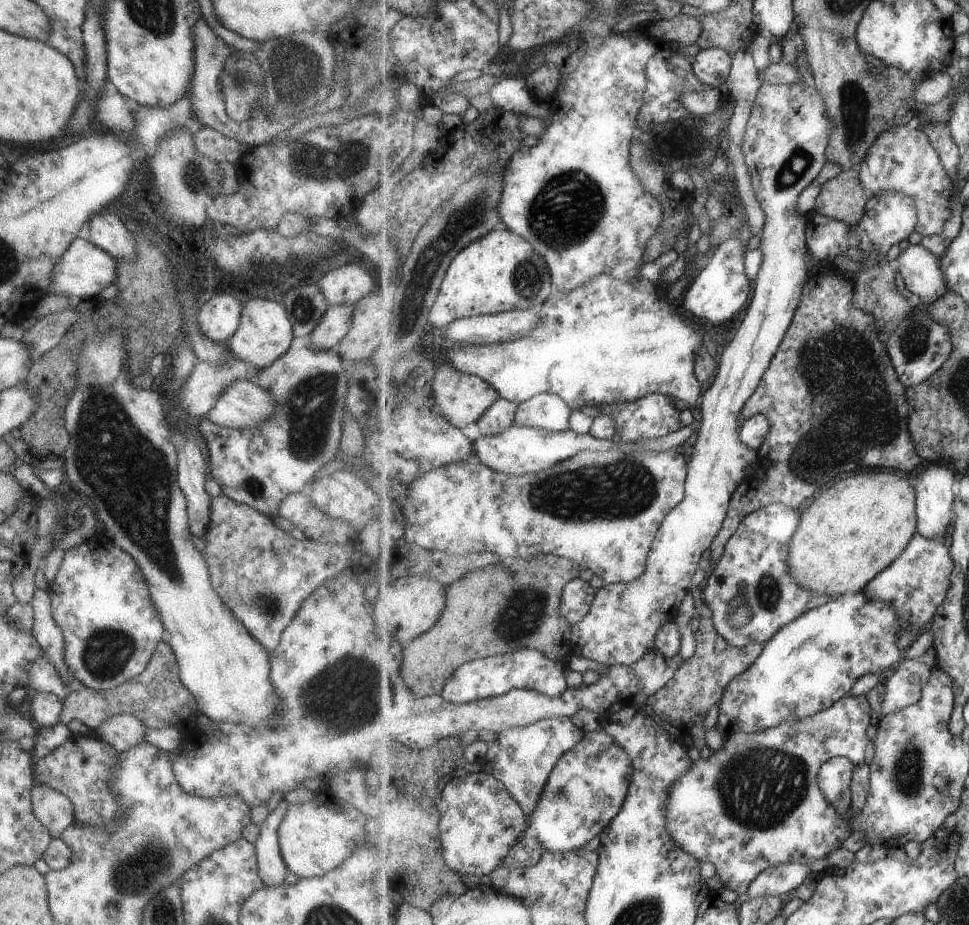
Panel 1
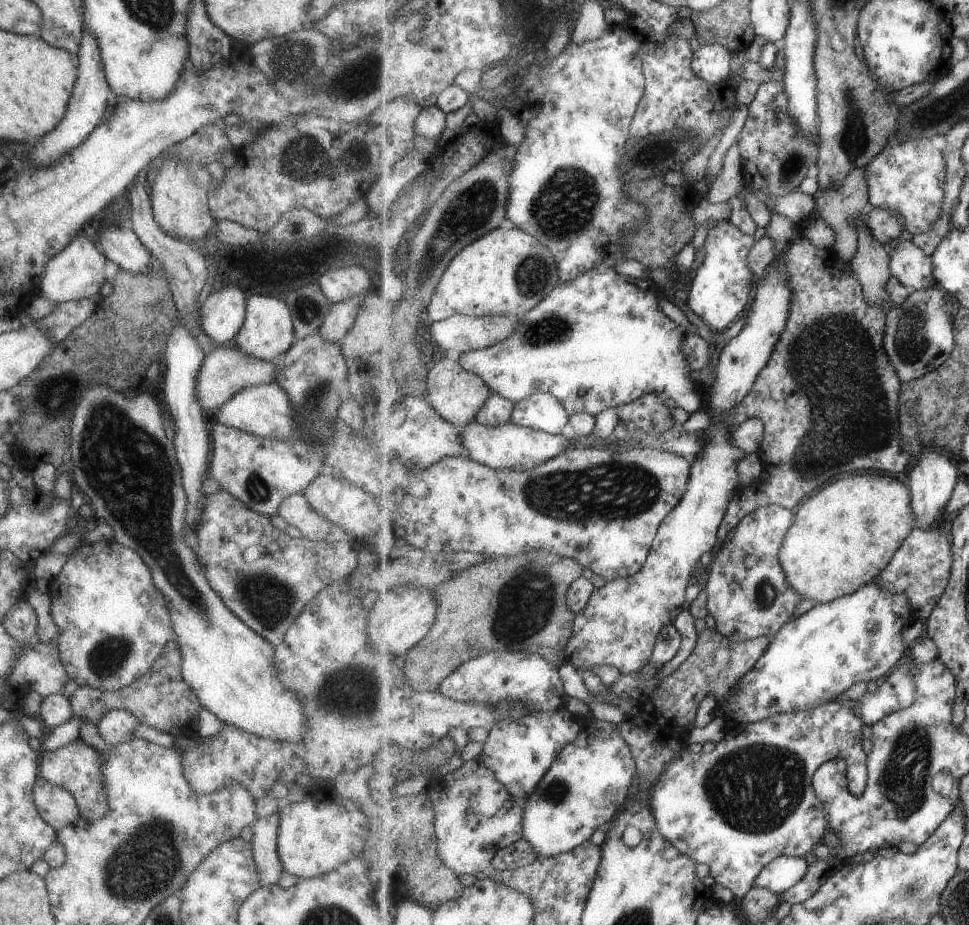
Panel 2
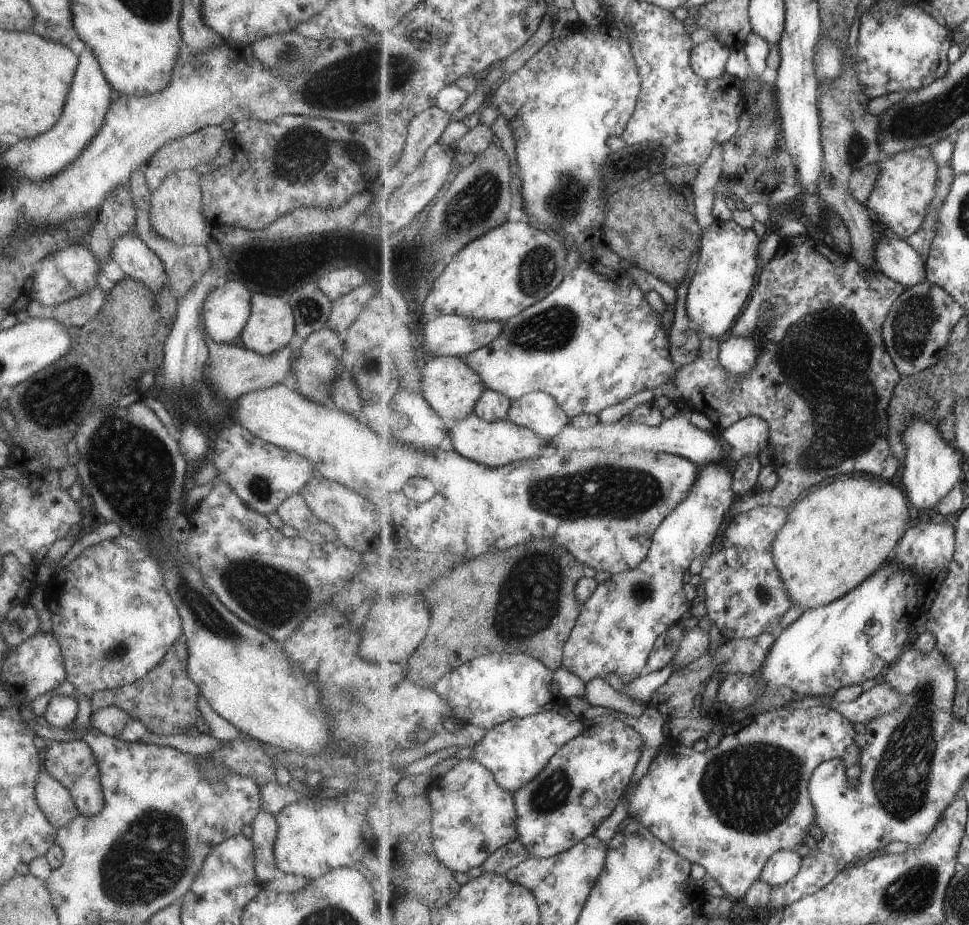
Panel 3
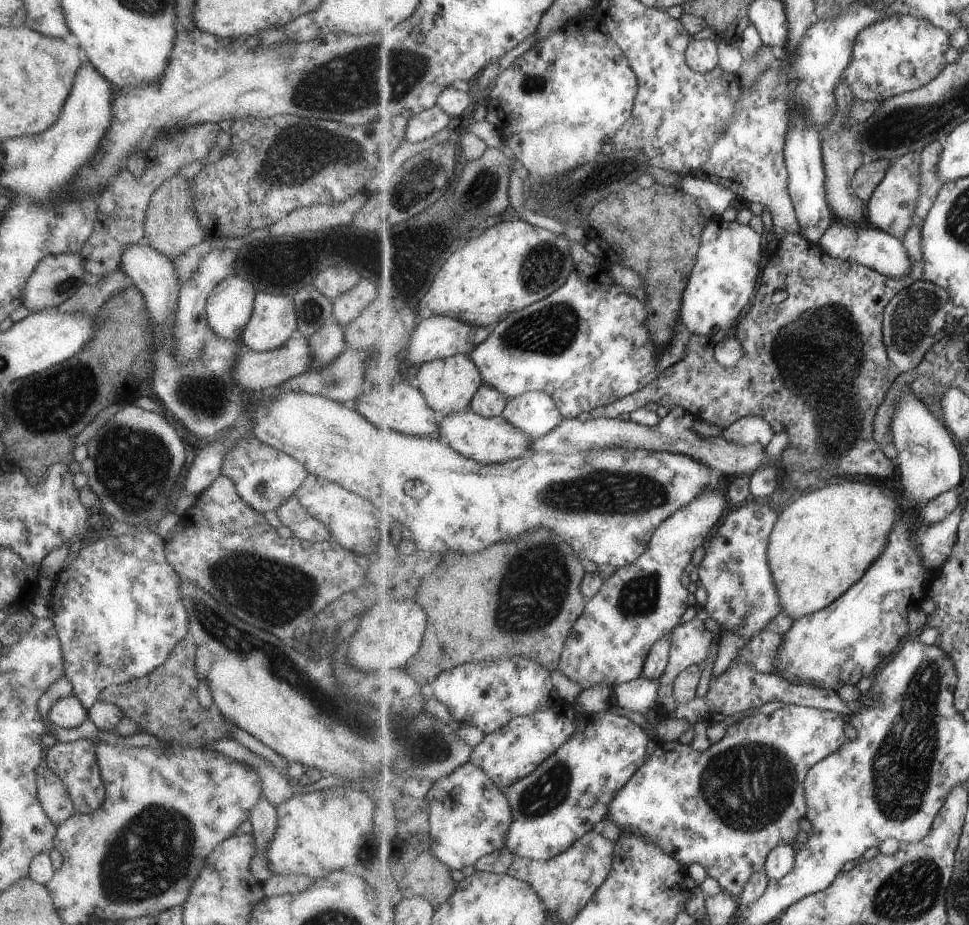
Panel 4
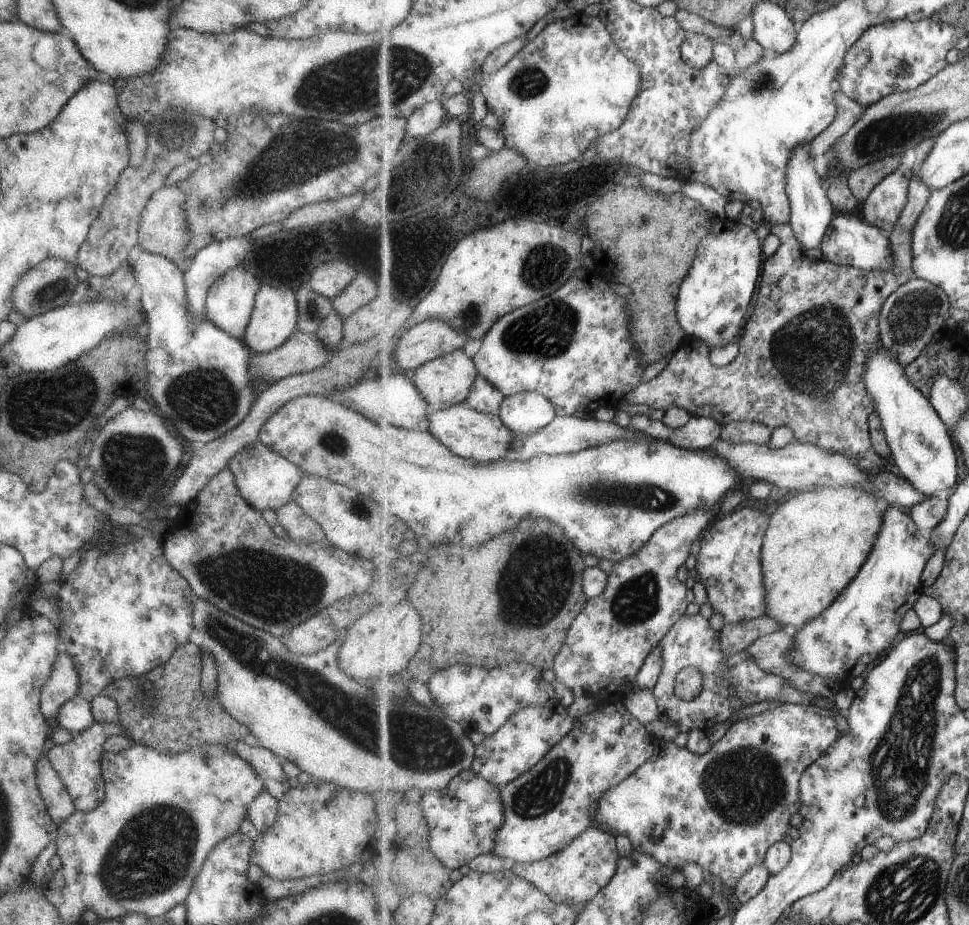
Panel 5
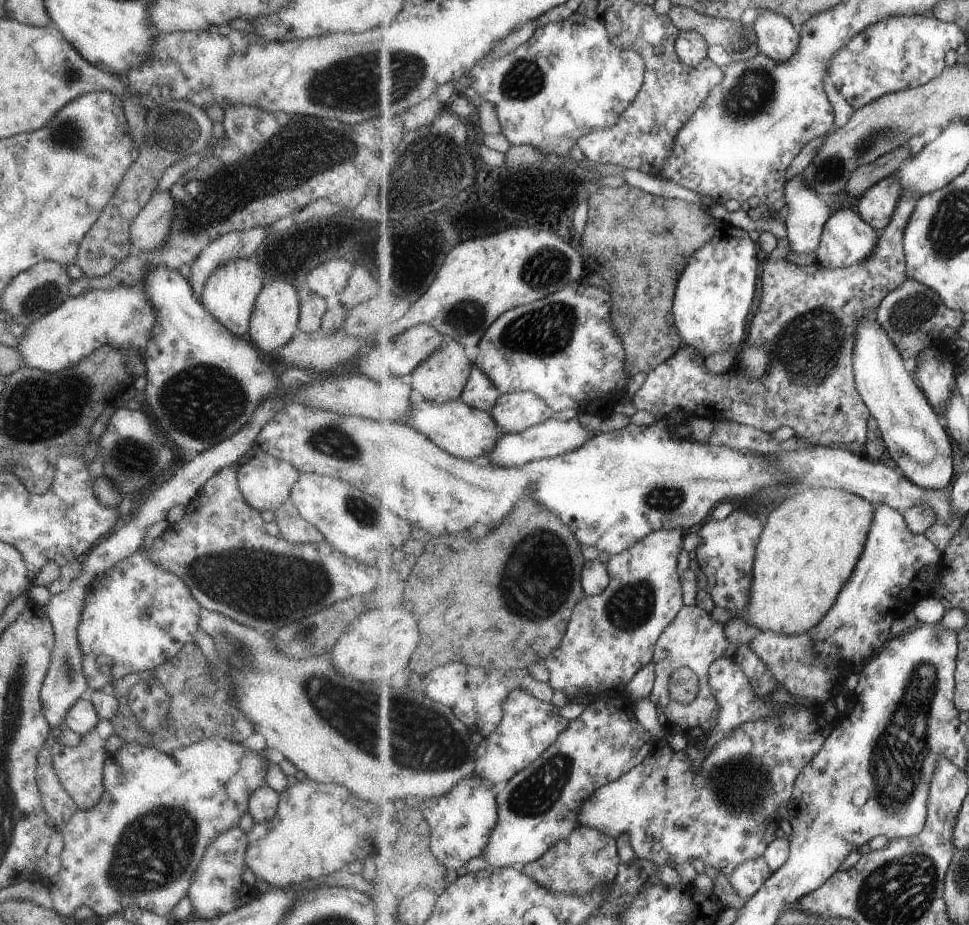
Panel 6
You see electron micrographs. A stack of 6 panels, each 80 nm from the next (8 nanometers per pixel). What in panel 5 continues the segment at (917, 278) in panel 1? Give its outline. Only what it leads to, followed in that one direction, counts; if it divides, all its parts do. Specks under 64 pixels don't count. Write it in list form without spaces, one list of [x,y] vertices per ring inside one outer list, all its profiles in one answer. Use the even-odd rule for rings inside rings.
[[[849,213],[838,215],[832,221],[832,227],[829,228],[827,237],[820,247],[822,258],[833,264],[867,271],[893,270],[895,268],[895,254],[893,254],[889,233],[885,233],[876,225],[868,224],[864,219],[861,220]]]

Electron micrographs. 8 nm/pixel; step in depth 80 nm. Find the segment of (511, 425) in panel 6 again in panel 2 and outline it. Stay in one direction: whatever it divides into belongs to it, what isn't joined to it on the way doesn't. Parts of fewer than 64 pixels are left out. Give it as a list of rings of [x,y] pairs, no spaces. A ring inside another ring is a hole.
[[[538,392],[516,402],[512,422],[522,427],[558,435],[570,424],[570,414],[556,396]]]

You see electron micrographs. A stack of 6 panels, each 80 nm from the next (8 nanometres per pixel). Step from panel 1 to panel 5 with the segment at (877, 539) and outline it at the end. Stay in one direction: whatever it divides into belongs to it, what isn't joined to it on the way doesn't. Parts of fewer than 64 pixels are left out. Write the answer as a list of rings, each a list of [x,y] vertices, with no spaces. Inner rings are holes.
[[[853,486],[801,491],[779,505],[770,515],[761,552],[767,616],[792,632],[821,616],[853,583],[873,552],[886,508],[877,504],[873,494]]]

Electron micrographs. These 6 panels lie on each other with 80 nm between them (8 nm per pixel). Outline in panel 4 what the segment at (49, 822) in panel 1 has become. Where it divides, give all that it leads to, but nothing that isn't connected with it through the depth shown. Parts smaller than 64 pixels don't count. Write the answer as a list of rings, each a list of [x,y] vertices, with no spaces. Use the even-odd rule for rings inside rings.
[[[41,762],[35,768],[35,783],[35,796],[43,813],[55,827],[59,827],[74,814],[71,800],[61,780],[57,779],[45,762]]]

